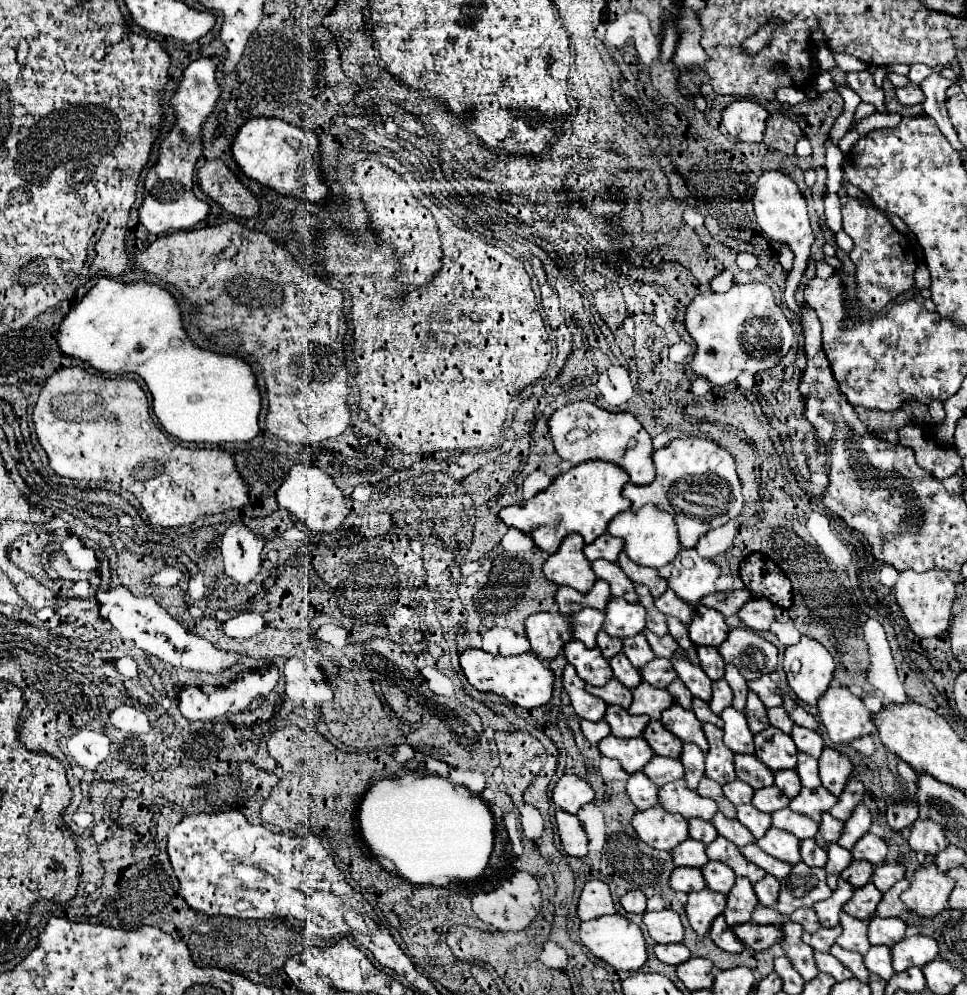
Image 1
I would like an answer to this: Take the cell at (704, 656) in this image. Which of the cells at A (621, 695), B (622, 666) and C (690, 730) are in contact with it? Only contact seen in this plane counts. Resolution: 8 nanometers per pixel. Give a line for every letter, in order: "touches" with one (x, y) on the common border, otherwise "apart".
A: apart
B: apart
C: apart

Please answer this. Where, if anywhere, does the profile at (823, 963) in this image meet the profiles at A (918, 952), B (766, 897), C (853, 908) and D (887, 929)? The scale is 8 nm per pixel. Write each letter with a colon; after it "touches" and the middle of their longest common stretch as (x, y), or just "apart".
A: apart
B: apart
C: apart
D: apart

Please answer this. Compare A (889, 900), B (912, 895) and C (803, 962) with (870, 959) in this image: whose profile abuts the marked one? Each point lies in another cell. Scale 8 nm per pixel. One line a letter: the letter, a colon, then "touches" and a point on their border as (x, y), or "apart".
A: apart
B: apart
C: apart

